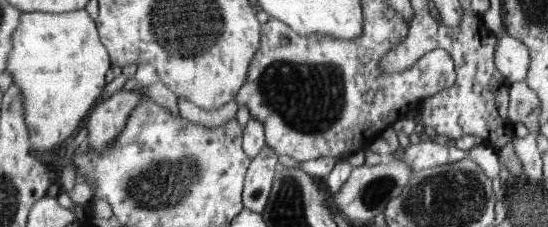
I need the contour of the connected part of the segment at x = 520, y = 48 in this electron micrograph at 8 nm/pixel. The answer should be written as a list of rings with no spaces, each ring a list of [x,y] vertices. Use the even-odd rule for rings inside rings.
[[[507,34],[498,37],[499,44],[495,51],[495,67],[512,83],[526,82],[531,63],[531,56],[526,45]]]

